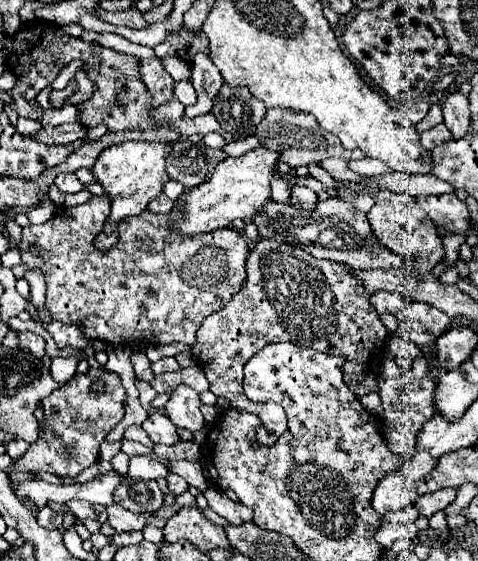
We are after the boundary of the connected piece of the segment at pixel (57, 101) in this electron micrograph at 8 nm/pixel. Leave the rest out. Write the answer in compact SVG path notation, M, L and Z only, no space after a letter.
M71 79L69 83L67 83L67 87L65 89L61 89L61 91L55 91L55 89L51 89L51 93L49 93L49 101L51 101L51 107L53 109L61 109L63 105L65 105L65 101L77 91L79 87L77 87L77 81L75 79Z

